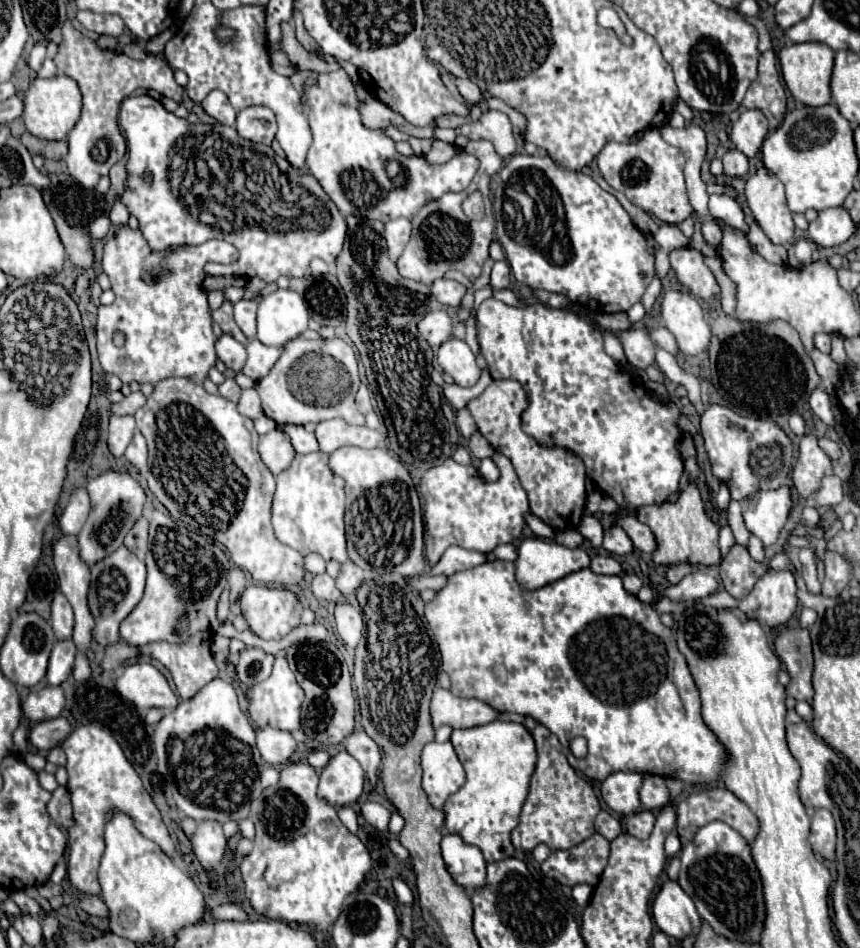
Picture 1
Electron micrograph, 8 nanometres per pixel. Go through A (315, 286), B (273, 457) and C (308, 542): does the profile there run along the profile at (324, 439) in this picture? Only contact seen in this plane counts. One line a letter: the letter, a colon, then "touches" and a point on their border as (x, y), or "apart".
A: apart
B: apart
C: touches (323, 452)

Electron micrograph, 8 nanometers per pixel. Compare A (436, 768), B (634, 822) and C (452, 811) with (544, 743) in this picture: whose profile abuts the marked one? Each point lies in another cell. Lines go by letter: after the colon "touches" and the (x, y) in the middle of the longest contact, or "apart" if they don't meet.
A: apart
B: apart
C: touches (528, 792)

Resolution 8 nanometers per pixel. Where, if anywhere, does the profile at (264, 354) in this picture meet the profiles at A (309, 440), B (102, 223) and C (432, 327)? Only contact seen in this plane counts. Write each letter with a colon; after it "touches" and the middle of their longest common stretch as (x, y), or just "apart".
A: apart
B: apart
C: apart

